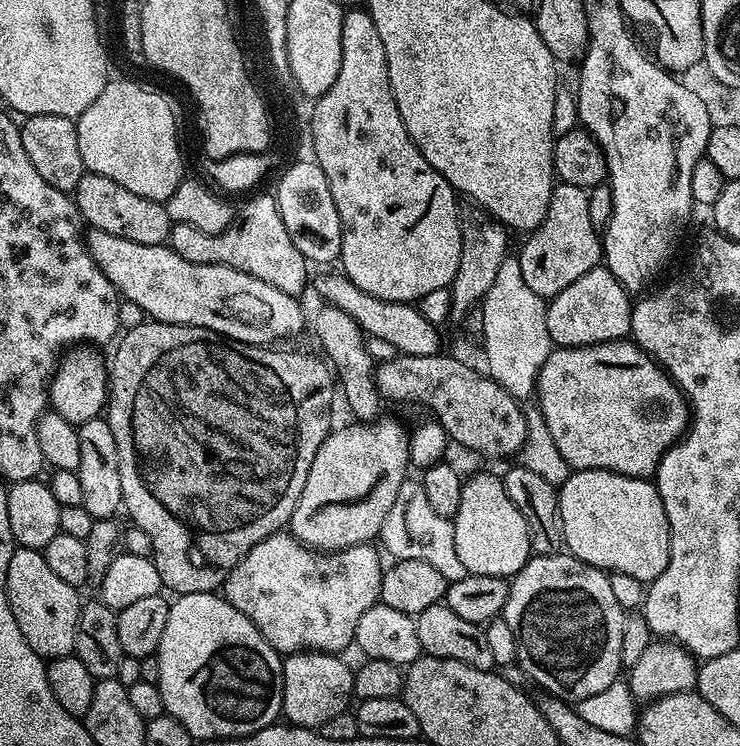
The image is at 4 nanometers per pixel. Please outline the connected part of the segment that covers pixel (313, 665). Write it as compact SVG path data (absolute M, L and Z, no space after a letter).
M294 652L283 657L284 661L284 711L283 719L297 728L318 730L322 722L330 722L330 718L349 711L354 700L352 691L353 669L339 655L330 652Z

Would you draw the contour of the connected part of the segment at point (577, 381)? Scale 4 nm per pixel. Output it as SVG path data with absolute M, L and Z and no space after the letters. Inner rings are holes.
M628 338L582 348L553 347L537 374L534 400L538 402L558 453L572 470L589 468L623 476L655 477L660 459L687 432L690 423L690 405L680 387Z

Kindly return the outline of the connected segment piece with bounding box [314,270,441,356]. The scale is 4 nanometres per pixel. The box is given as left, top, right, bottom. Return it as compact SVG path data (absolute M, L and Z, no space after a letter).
M343 271L325 272L328 272L325 276L320 276L317 280L315 277L314 288L316 284L317 294L324 299L322 301L325 305L337 307L343 314L350 314L364 332L365 337L373 336L387 340L394 346L397 354L402 356L434 356L441 351L441 329L435 324L426 322L426 318L422 318L419 307L415 303L399 304L374 298L366 294L366 290L360 290L358 286L354 286L354 282L350 282L350 278L345 276Z

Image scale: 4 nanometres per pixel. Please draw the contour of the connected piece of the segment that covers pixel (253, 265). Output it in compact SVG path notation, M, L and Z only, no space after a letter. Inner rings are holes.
M272 194L246 201L235 213L232 225L218 234L202 234L202 230L194 230L194 226L173 224L167 243L182 254L186 262L237 268L254 278L262 278L262 282L270 282L270 286L276 286L282 294L299 297L300 291L310 284L310 265L302 254L298 254L298 246L290 242L290 234L286 234L286 225L282 223L282 214Z

